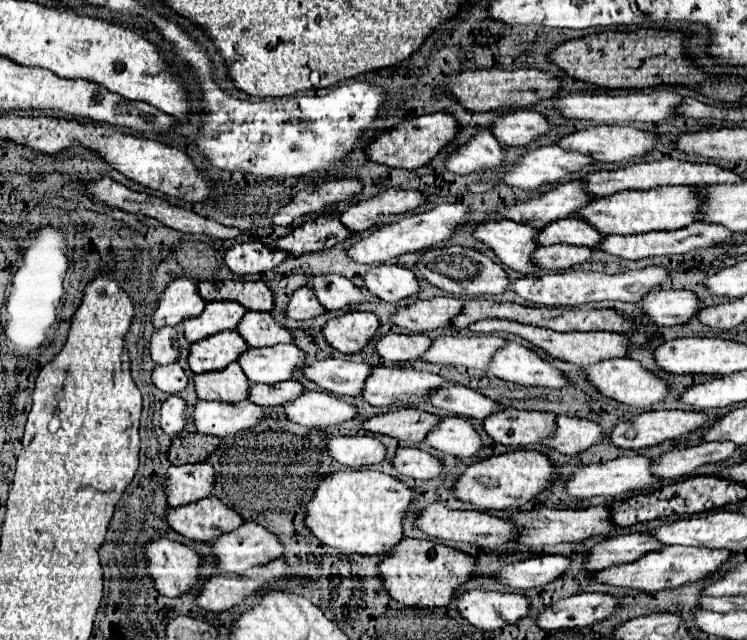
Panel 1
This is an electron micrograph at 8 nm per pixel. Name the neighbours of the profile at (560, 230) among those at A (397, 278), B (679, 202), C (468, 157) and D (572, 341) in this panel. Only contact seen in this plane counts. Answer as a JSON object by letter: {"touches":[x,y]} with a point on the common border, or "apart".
{"A":"apart","B":{"touches":[588,225]},"C":"apart","D":"apart"}

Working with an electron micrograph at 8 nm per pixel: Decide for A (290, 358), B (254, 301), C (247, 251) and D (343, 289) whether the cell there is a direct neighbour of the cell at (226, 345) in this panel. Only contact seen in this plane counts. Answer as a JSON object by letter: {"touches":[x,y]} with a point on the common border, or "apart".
{"A":{"touches":[240,353]},"B":"apart","C":"apart","D":"apart"}

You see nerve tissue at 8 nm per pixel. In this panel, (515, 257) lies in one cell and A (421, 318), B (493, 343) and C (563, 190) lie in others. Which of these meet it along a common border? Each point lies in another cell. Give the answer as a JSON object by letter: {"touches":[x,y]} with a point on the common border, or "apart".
{"A":"apart","B":"apart","C":{"touches":[514,222]}}

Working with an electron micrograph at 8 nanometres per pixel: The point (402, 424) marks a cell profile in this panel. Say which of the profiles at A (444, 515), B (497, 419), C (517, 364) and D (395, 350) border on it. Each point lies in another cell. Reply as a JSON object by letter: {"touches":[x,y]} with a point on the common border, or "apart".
{"A":"apart","B":"apart","C":"apart","D":"apart"}

